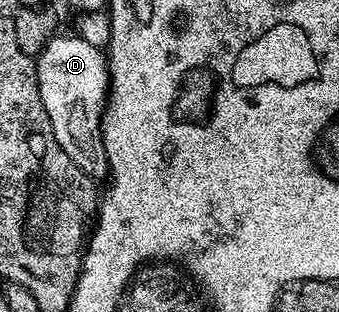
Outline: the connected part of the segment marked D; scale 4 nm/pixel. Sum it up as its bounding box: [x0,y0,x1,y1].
[36,34,110,178]

